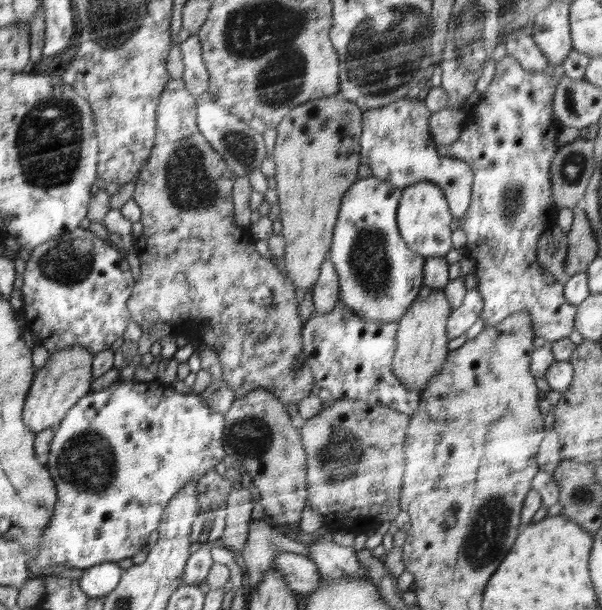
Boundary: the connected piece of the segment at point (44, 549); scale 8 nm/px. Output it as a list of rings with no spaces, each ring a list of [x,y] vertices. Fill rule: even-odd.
[[[125,376],[101,390],[94,391],[91,389],[81,400],[78,400],[77,404],[74,404],[73,408],[70,408],[65,419],[55,428],[46,468],[48,468],[53,480],[56,482],[58,500],[50,525],[45,529],[44,536],[41,536],[41,550],[38,551],[38,555],[32,555],[32,558],[28,558],[28,572],[30,572],[31,576],[37,575],[42,568],[50,565],[87,569],[103,562],[119,563],[125,558],[134,558],[138,553],[146,551],[149,535],[157,531],[158,526],[160,526],[162,512],[164,512],[166,504],[188,482],[197,481],[202,474],[209,472],[211,469],[220,469],[222,467],[222,461],[226,455],[223,443],[224,415],[213,412],[195,393],[180,394],[171,386],[164,388],[160,384],[160,400],[158,400],[158,394],[156,392],[152,394],[150,386],[152,386],[150,381],[135,382]]]

